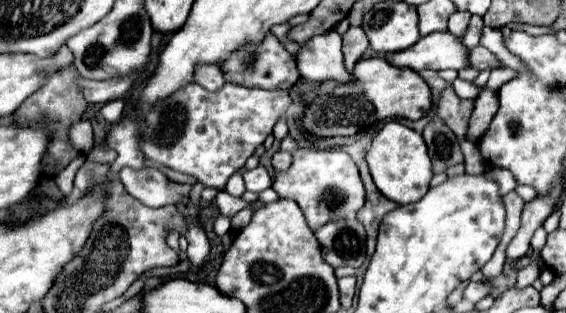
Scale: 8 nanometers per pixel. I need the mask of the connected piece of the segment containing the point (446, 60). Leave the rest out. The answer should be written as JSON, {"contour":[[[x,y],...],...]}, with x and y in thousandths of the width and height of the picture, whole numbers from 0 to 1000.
{"contour":[[[770,102],[742,121],[728,153],[693,173],[686,192],[693,204],[703,204],[710,217],[728,217],[735,230],[753,217],[816,224],[830,211],[827,166],[830,160],[820,147],[816,121],[799,115],[795,102]]]}

